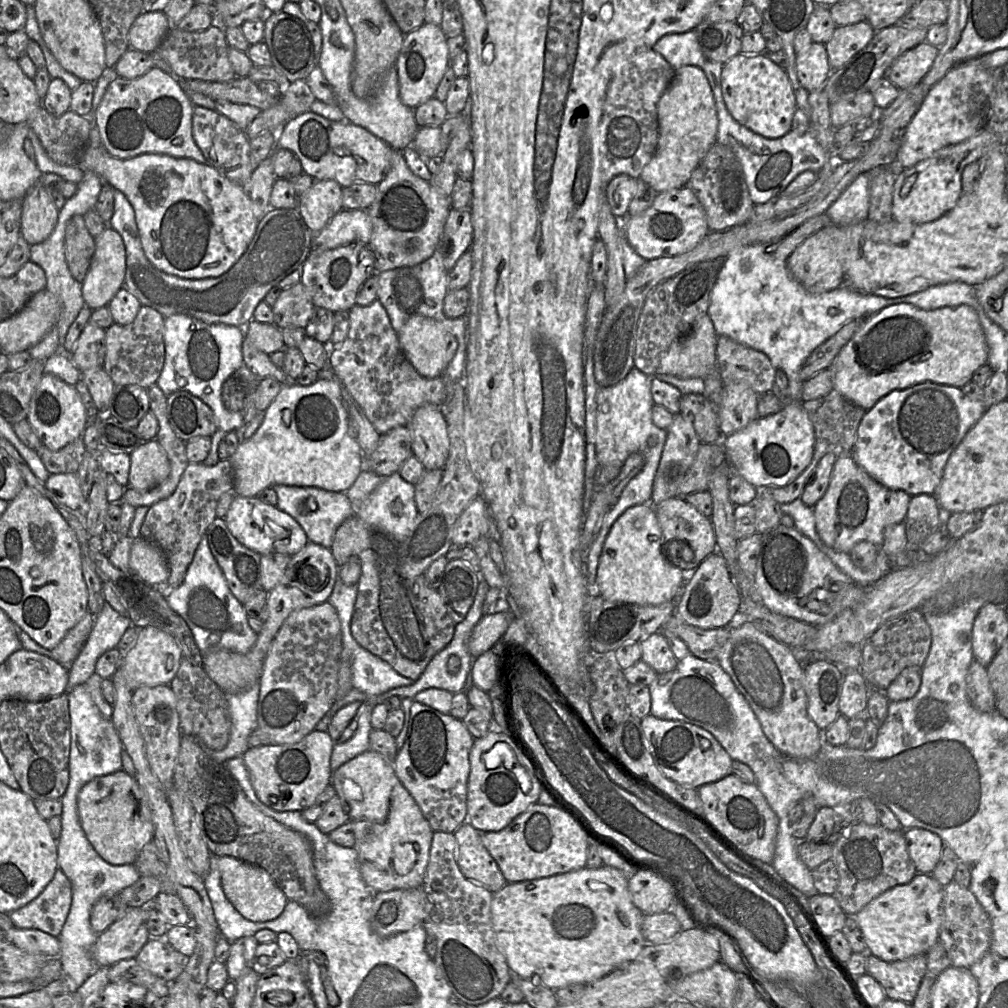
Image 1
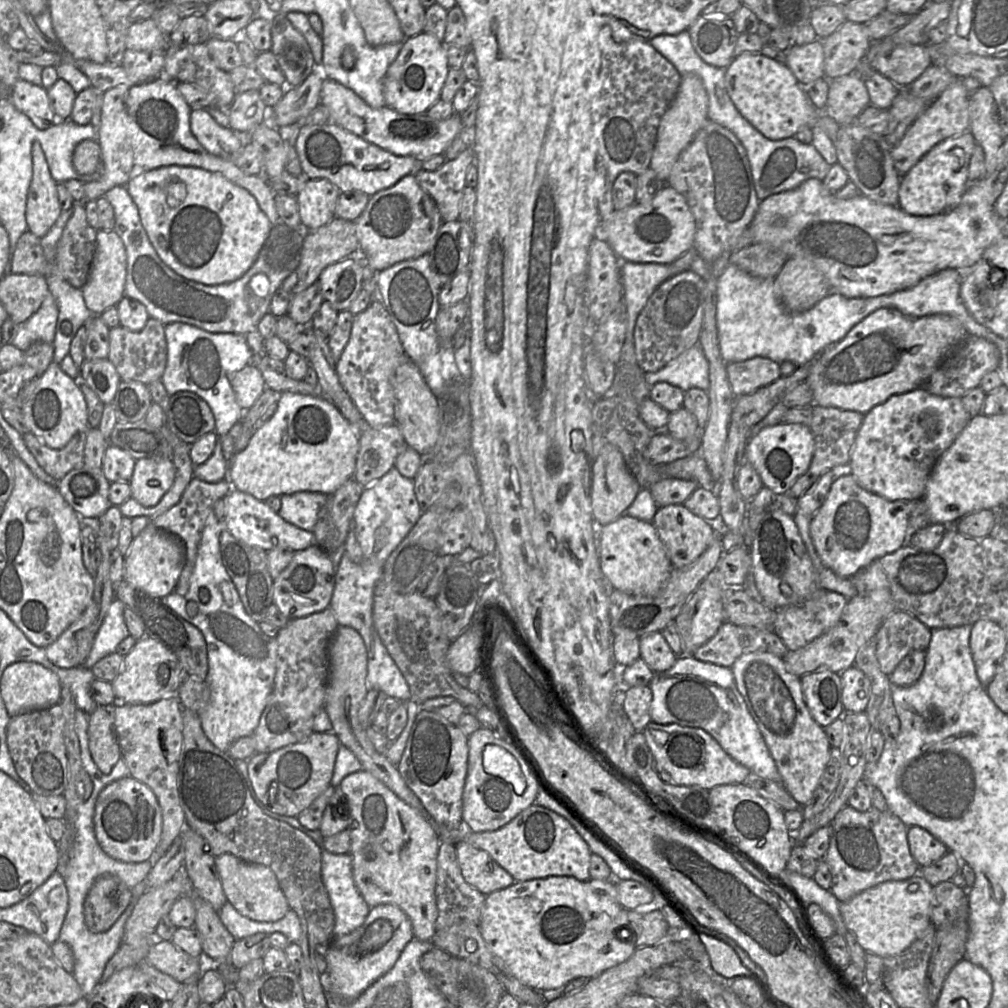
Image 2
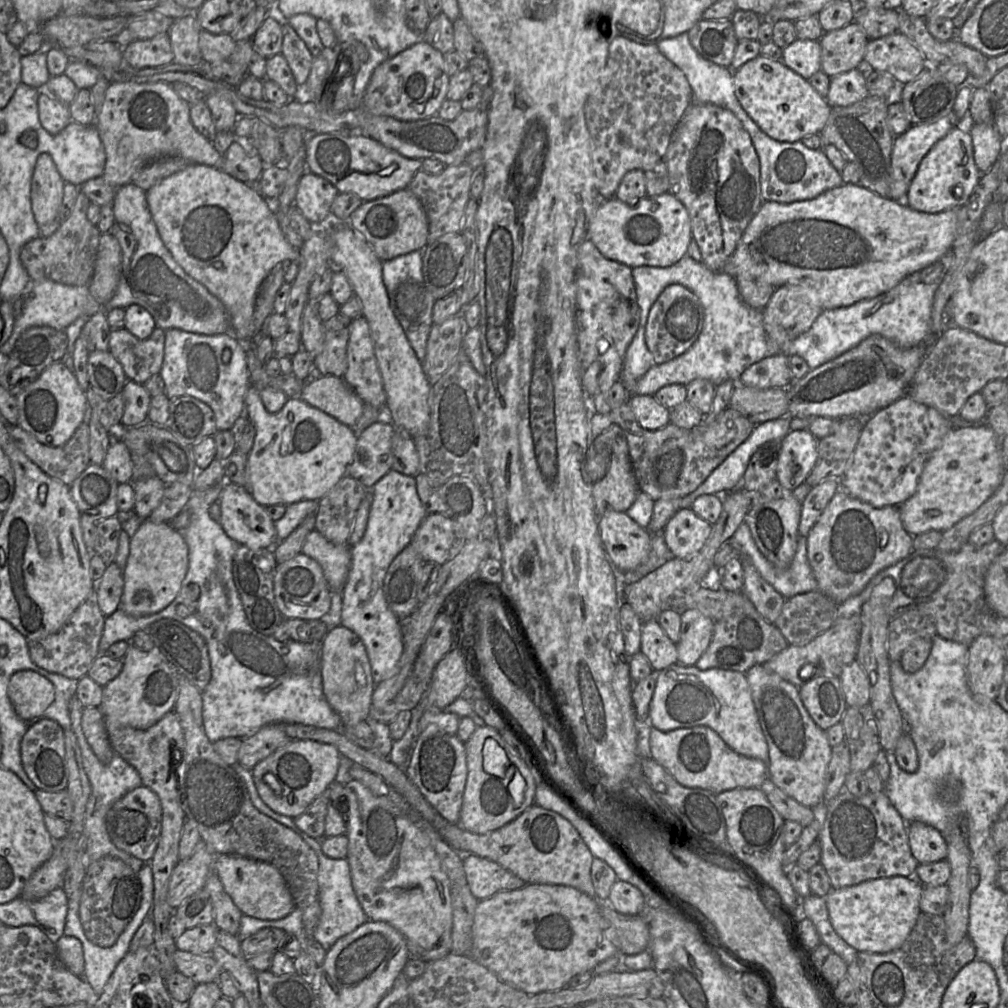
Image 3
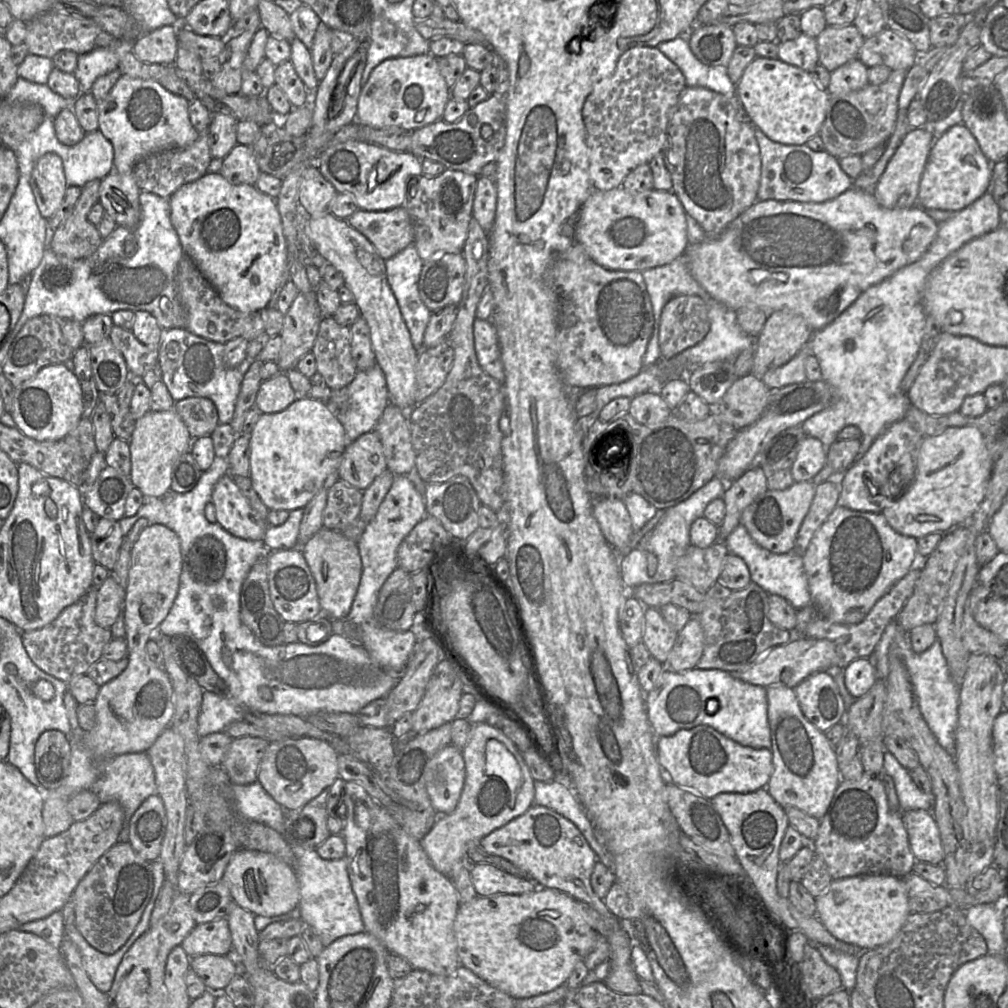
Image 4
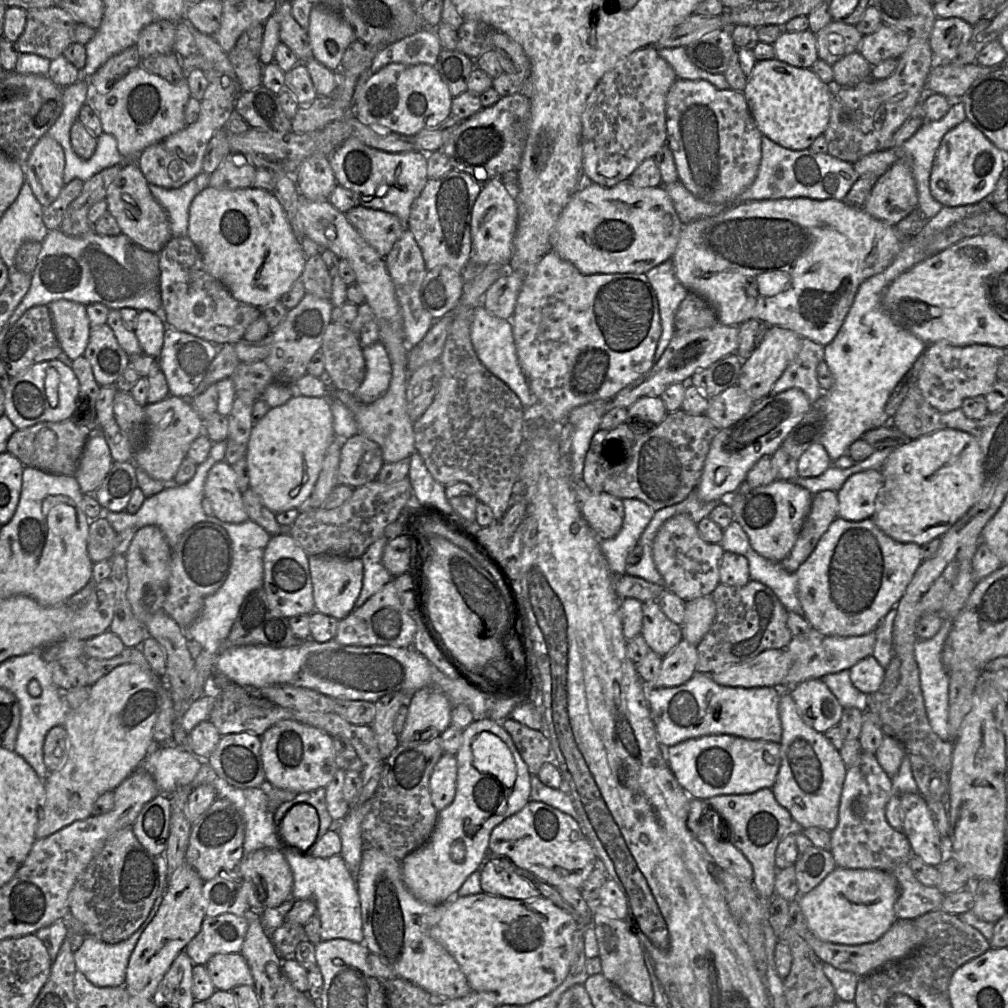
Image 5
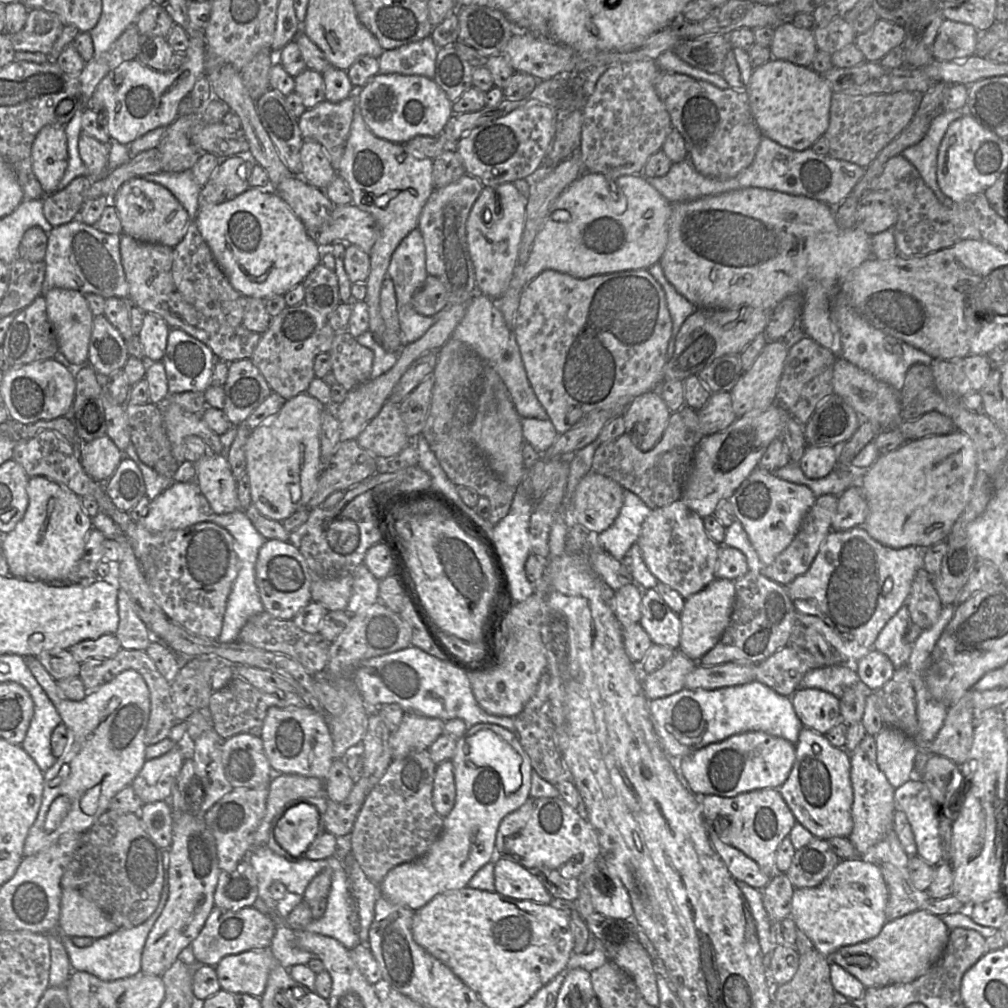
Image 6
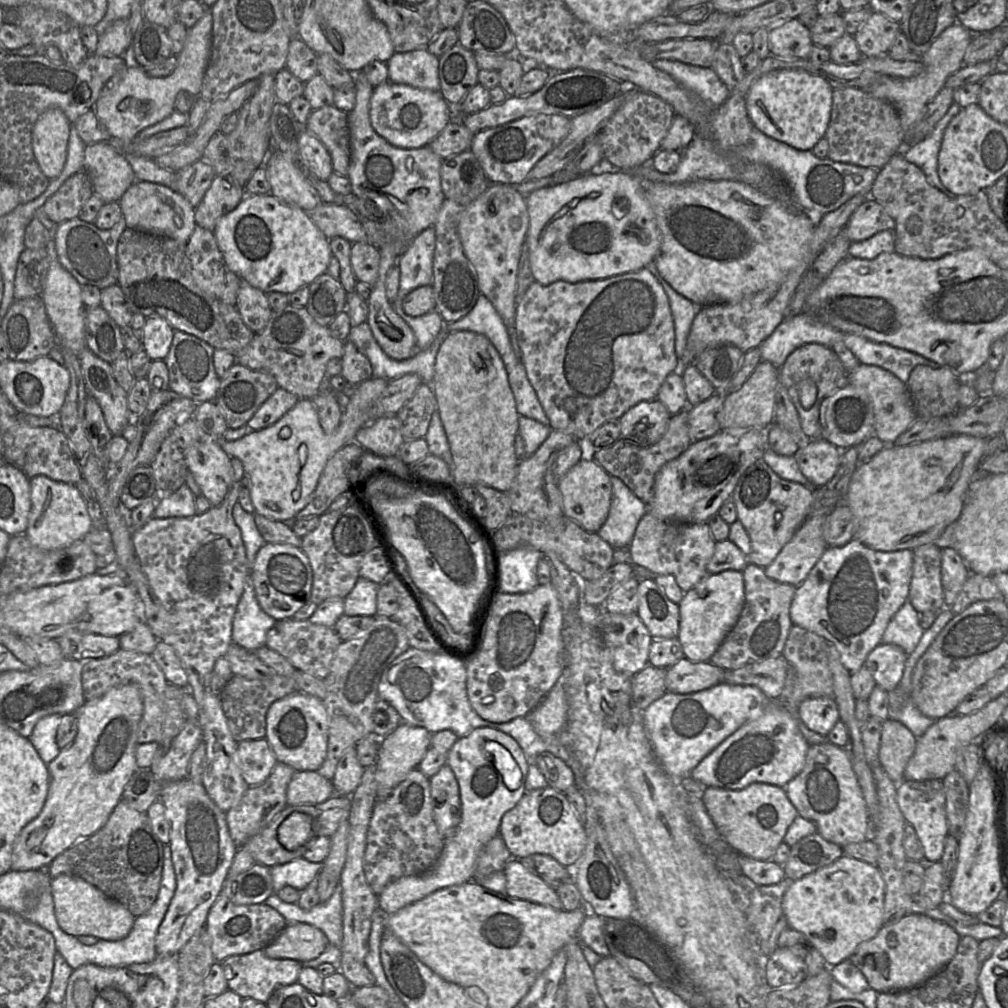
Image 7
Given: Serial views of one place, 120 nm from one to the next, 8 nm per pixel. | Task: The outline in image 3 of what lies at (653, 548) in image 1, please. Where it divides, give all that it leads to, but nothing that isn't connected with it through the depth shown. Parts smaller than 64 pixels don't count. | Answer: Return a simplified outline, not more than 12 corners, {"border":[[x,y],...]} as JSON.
{"border":[[625,512],[599,516],[617,571],[648,558],[652,535]]}

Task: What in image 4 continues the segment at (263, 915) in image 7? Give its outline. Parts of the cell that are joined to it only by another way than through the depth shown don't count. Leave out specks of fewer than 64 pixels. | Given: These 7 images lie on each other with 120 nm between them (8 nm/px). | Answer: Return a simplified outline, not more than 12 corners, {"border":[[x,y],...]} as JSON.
{"border":[[227,918],[197,924],[181,947],[190,958],[233,955]]}

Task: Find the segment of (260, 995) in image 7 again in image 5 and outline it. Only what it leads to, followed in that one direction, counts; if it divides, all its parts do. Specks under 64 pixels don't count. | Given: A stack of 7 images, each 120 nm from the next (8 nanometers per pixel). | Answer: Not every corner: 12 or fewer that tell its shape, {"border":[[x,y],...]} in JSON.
{"border":[[241,953],[216,954],[205,965],[217,990],[254,987]]}

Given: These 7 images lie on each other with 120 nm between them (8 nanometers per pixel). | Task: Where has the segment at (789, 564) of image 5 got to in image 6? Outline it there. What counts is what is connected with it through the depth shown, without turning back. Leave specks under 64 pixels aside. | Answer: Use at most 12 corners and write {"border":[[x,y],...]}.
{"border":[[836,496],[817,497],[763,574],[783,586],[807,572],[831,531]]}

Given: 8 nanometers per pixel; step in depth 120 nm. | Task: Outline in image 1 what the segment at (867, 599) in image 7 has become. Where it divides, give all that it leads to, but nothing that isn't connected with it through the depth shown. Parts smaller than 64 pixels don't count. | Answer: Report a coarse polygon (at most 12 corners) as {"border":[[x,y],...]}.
{"border":[[838,456],[813,507],[828,547],[883,543],[911,496]]}

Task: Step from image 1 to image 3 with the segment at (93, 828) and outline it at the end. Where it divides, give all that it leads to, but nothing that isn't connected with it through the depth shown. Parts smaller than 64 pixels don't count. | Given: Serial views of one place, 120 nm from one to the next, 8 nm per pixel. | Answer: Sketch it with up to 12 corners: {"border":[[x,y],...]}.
{"border":[[145,785],[112,805],[105,821],[118,849],[150,863],[162,806]]}

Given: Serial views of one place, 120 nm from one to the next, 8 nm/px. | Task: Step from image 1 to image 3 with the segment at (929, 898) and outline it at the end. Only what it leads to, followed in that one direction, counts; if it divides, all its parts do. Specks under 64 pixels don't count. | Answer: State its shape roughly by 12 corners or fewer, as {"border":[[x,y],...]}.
{"border":[[892,876],[831,889],[836,933],[858,952],[902,946],[923,885]]}

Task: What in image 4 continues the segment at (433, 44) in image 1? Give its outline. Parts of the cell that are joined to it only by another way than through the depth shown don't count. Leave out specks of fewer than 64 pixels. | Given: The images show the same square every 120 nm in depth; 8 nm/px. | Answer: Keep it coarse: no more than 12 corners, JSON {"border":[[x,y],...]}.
{"border":[[431,53],[389,58],[361,90],[357,122],[414,131],[451,91]]}

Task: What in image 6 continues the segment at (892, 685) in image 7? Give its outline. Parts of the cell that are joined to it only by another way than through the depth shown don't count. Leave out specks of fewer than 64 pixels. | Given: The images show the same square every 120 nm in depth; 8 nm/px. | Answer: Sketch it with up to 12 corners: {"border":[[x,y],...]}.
{"border":[[871,649],[854,666],[870,692],[895,672],[891,660]]}

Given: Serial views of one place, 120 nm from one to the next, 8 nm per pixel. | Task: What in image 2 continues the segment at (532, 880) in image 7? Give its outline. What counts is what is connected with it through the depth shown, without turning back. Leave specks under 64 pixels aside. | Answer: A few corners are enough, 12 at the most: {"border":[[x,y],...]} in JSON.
{"border":[[467,841],[455,850],[464,880],[485,896],[516,882]]}

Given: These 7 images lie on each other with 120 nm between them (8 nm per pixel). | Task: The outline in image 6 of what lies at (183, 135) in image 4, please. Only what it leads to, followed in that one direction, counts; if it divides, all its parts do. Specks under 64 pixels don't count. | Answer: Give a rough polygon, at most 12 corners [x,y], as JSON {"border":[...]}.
{"border":[[204,34],[174,72],[137,60],[110,70],[89,108],[128,146],[177,119],[206,74]]}

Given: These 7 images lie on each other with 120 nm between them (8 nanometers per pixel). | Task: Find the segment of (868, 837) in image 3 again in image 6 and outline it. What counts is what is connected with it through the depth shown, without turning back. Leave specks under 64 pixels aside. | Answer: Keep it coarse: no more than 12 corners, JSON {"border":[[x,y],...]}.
{"border":[[875,736],[850,753],[860,858],[894,830],[895,788],[878,767]]}

